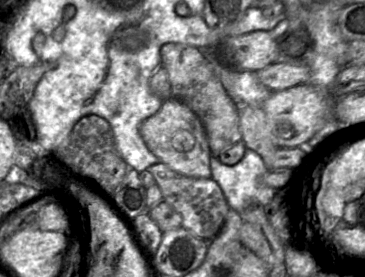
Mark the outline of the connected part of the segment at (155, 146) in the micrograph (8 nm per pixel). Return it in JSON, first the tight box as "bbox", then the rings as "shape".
{"bbox":[139,96,211,178],"shape":[[[171,96],[153,116],[139,126],[148,149],[170,169],[192,178],[211,178],[211,151],[204,126],[198,116],[183,101]]]}

